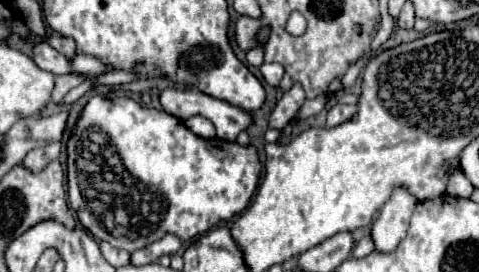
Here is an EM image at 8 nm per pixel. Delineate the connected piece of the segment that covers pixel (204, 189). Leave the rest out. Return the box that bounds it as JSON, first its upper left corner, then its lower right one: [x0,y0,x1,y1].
[67,96,261,252]

